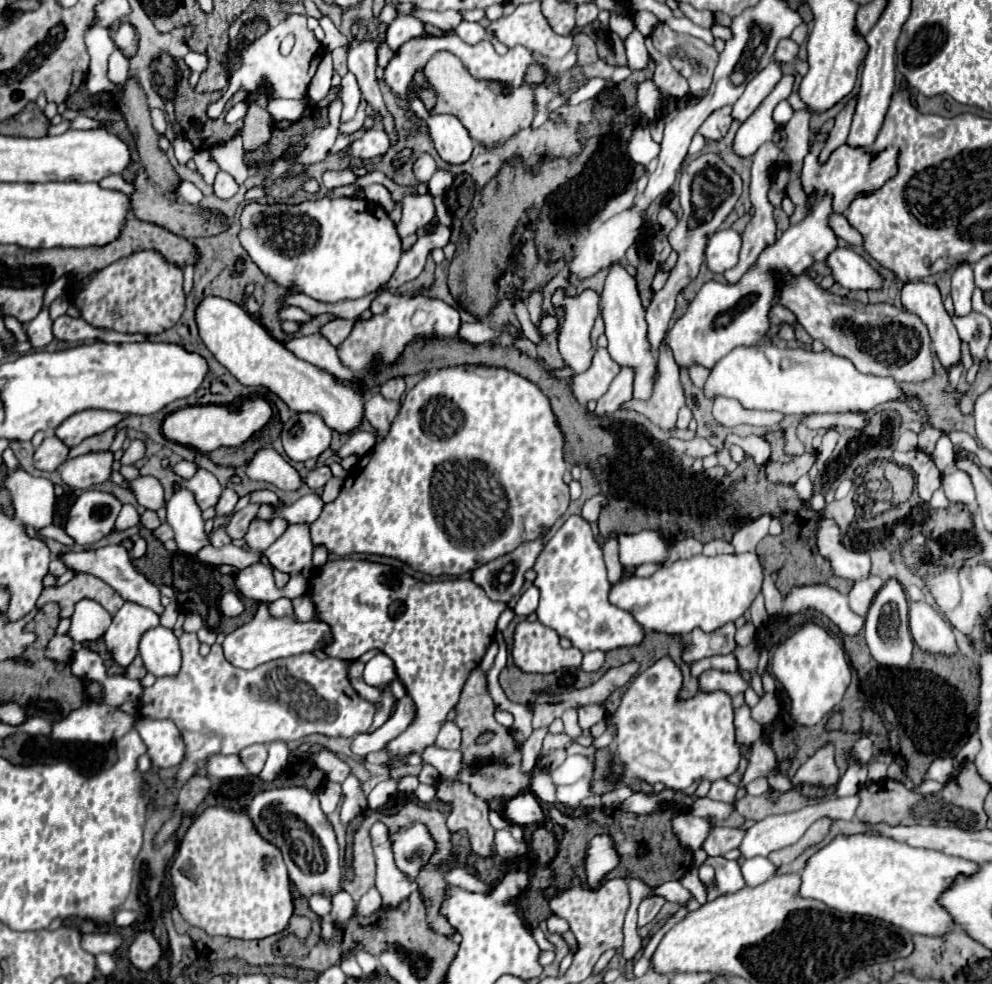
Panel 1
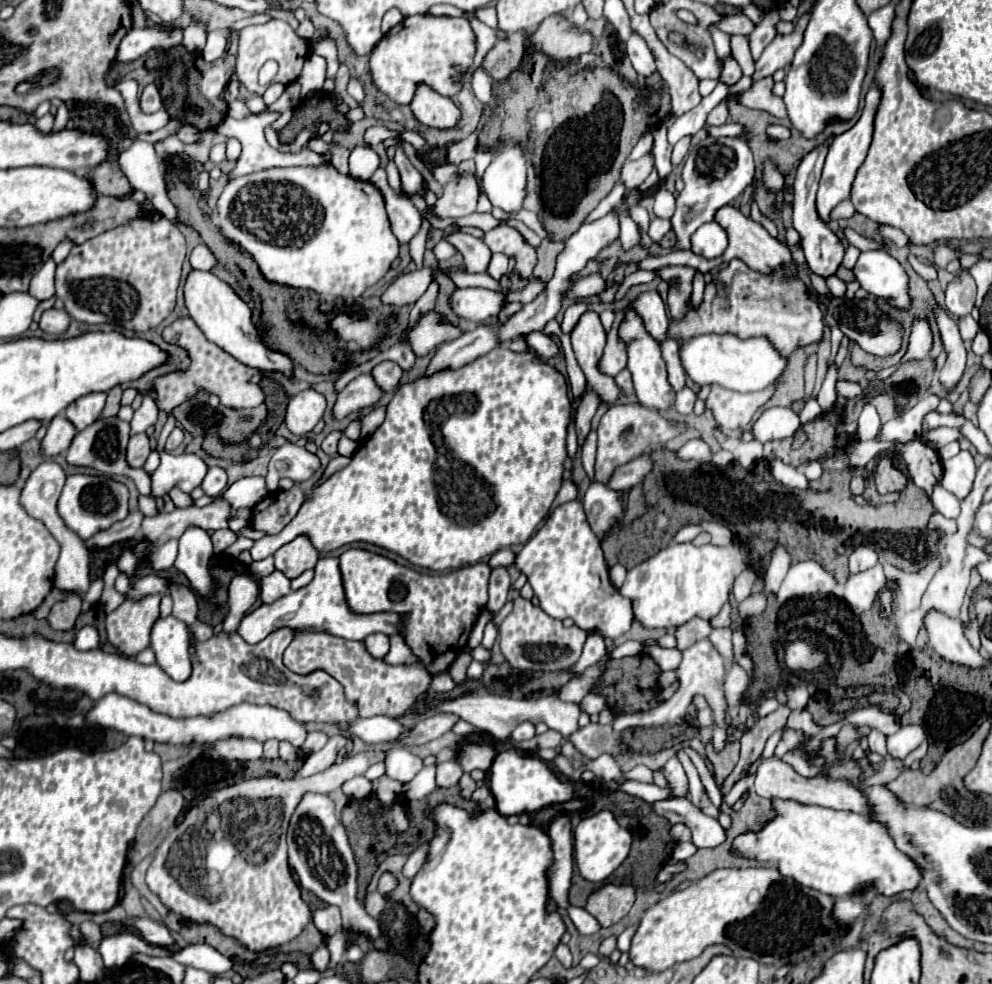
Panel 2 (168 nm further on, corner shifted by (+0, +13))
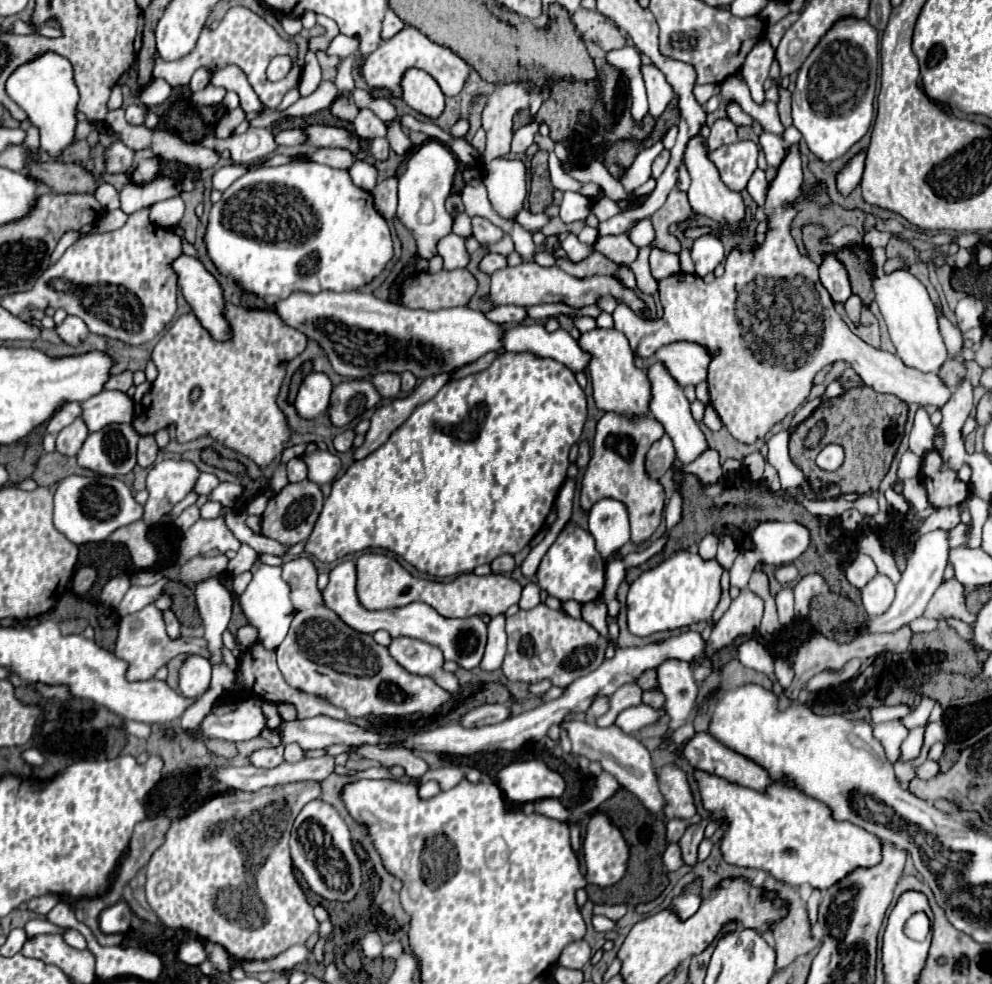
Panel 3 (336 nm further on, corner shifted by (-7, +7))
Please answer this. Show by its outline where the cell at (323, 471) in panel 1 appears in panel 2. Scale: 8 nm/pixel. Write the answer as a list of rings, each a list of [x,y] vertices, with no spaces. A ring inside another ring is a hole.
[[[331,431],[325,439],[323,439],[323,443],[321,443],[321,449],[327,453],[327,455],[331,455],[331,457],[335,457],[337,455],[337,443],[339,443],[339,439],[341,439],[341,431]]]

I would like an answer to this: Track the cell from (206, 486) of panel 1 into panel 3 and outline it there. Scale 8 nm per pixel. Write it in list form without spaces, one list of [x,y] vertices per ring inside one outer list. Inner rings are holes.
[[[168,459],[150,467],[146,489],[150,493],[144,505],[144,523],[154,525],[162,515],[170,513],[176,503],[180,503],[200,477],[198,467],[186,459]]]

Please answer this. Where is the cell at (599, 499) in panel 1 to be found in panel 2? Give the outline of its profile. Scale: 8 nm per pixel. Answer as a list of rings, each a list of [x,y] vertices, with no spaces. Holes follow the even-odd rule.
[[[645,451],[641,453],[639,457],[635,457],[633,461],[625,463],[623,467],[619,467],[613,477],[609,479],[609,487],[615,487],[615,489],[623,489],[623,491],[629,491],[631,487],[639,485],[643,481],[643,477],[651,471],[653,467],[653,459],[651,459],[651,451]]]

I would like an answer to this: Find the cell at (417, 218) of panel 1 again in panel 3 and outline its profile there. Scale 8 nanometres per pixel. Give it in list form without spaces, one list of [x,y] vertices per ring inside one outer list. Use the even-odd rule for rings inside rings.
[[[472,217],[472,235],[480,243],[496,243],[502,239],[504,231],[484,217]]]

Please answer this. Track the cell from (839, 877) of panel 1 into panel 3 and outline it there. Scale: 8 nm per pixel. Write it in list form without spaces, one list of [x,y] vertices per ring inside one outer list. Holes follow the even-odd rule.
[[[696,771],[696,779],[702,803],[712,819],[724,817],[730,823],[720,847],[724,861],[730,865],[764,869],[792,887],[808,885],[826,891],[842,881],[846,873],[854,873],[860,867],[868,869],[882,861],[882,841],[878,837],[854,823],[834,821],[822,801],[814,801],[796,789],[776,783],[766,793],[758,793],[704,771]]]

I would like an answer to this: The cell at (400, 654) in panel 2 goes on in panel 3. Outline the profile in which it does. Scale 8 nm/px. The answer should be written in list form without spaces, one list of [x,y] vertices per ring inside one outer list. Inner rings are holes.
[[[396,637],[392,639],[388,651],[392,659],[398,661],[398,665],[402,665],[408,673],[428,675],[436,679],[436,683],[442,685],[442,689],[446,689],[448,693],[458,691],[460,687],[458,677],[454,673],[442,671],[444,657],[438,647],[418,641],[418,639],[410,639],[410,637]]]

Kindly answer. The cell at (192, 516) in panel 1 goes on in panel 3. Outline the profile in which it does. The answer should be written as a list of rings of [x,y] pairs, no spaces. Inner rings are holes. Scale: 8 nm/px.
[[[216,577],[196,583],[194,595],[206,631],[204,639],[212,653],[212,663],[222,663],[222,633],[226,631],[232,615],[232,595]]]

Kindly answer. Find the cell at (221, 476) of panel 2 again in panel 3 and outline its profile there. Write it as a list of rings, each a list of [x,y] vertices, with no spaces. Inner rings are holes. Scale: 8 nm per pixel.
[[[202,473],[200,479],[196,481],[194,491],[200,493],[200,495],[210,495],[218,485],[220,485],[220,481],[218,481],[218,477],[214,473]]]

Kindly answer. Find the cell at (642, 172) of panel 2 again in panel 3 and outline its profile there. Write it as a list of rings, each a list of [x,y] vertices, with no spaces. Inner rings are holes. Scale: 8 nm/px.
[[[666,149],[654,159],[654,163],[652,163],[652,177],[654,177],[654,179],[658,179],[658,177],[662,175],[662,171],[664,171],[666,165],[668,165],[668,159],[670,159],[670,153],[668,153]]]

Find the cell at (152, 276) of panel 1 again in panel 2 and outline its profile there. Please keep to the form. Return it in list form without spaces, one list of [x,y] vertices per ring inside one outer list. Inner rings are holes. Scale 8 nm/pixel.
[[[165,217],[157,221],[129,219],[81,245],[73,245],[67,259],[57,265],[55,297],[63,301],[65,311],[75,321],[111,323],[135,333],[149,331],[175,309],[185,255],[185,237],[177,223]]]

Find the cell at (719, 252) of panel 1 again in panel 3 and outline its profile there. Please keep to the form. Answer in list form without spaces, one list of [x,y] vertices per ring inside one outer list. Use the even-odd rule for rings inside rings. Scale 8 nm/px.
[[[702,235],[692,245],[692,259],[696,265],[696,275],[704,277],[712,273],[720,263],[726,261],[726,251],[716,235]]]

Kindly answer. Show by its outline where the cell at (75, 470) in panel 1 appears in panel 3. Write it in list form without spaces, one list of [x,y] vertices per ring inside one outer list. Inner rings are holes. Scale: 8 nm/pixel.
[[[118,423],[118,425],[106,425],[106,429],[100,429],[98,433],[90,433],[84,441],[82,449],[78,451],[78,465],[84,469],[90,469],[98,475],[106,477],[124,477],[130,473],[136,465],[136,443],[140,435],[132,427],[132,423]]]

